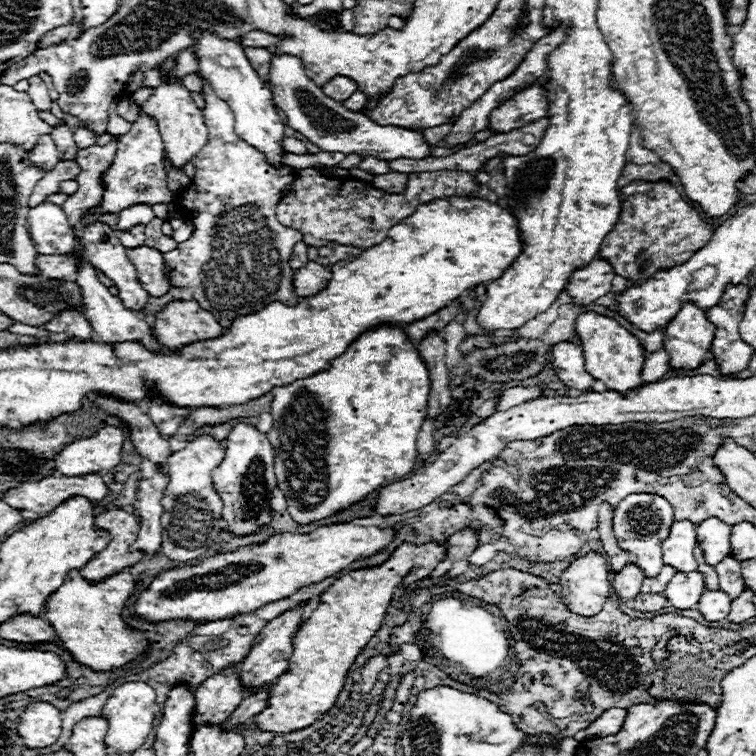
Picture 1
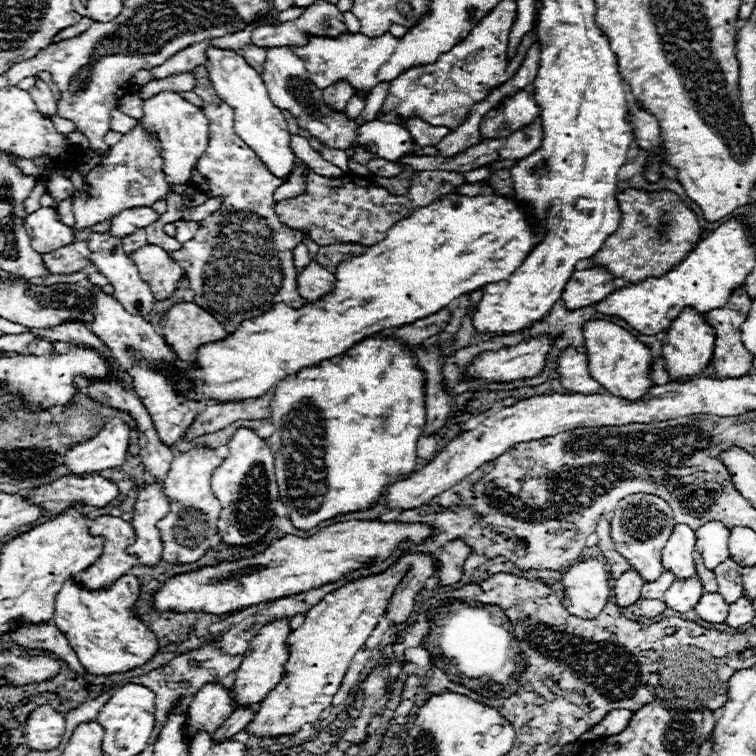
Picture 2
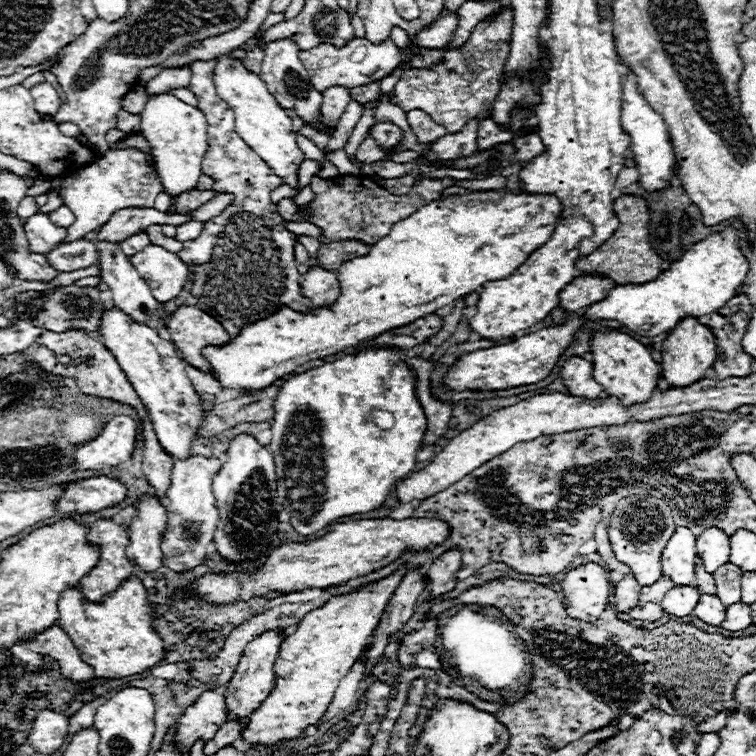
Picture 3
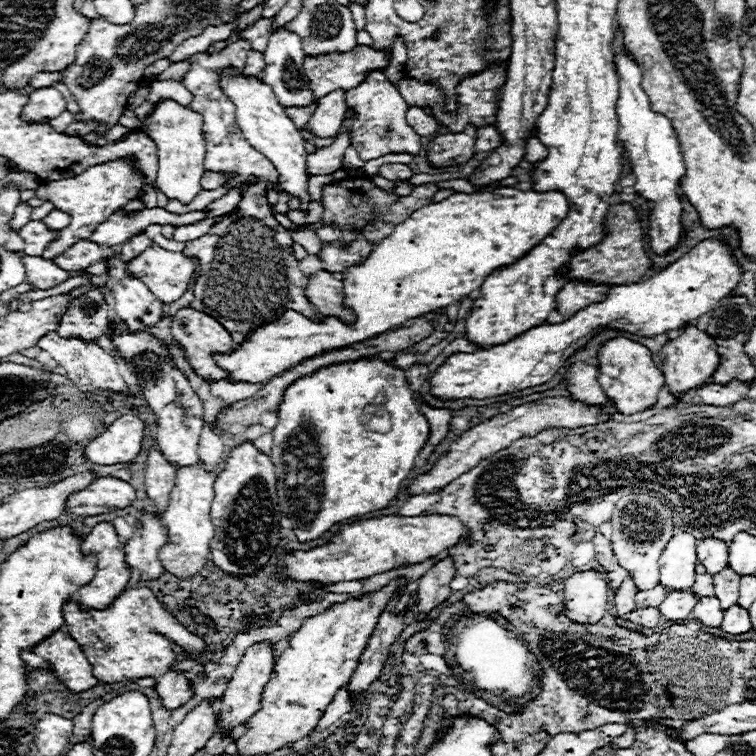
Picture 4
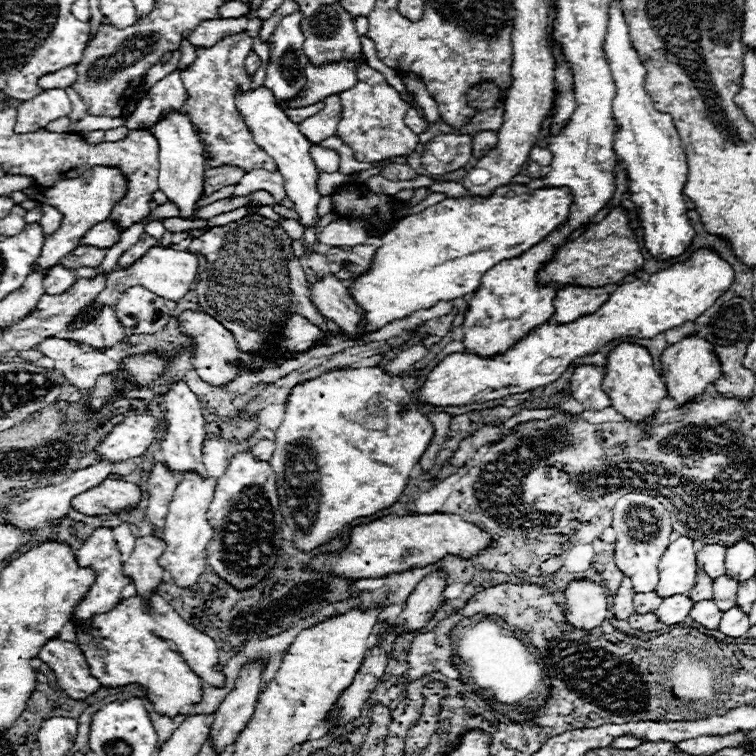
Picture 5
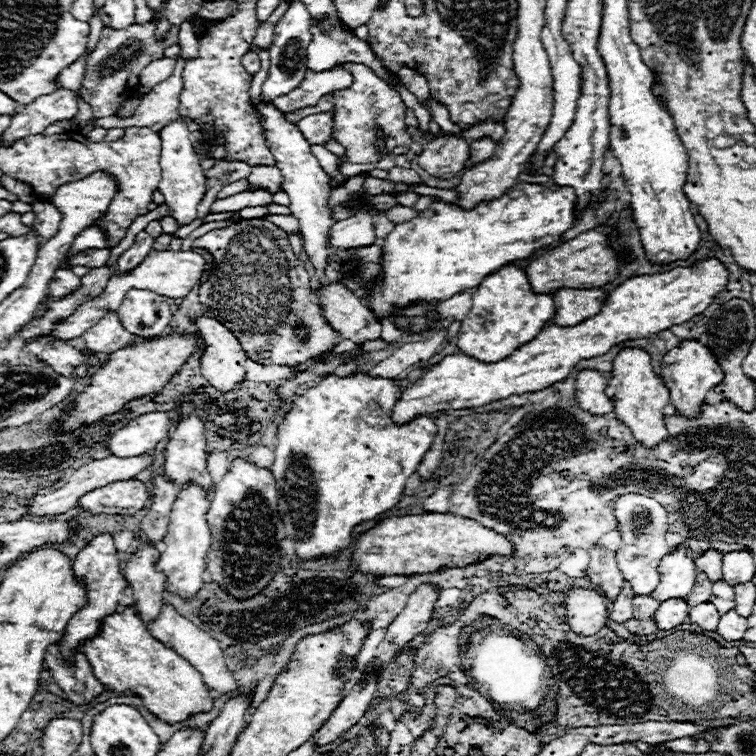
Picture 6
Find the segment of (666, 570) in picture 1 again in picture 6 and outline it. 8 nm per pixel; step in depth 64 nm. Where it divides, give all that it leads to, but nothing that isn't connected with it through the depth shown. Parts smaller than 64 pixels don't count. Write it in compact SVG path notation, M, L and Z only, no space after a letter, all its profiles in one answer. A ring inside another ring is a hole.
M634 596L634 600L632 600L634 618L638 618L638 620L652 620L652 614L656 612L658 606L660 606L660 602L654 600L652 596Z

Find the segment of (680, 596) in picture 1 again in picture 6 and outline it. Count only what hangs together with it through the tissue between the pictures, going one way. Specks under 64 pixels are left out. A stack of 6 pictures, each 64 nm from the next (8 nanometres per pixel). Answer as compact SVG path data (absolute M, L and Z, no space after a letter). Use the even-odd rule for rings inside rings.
M674 598L674 600L666 600L658 606L658 610L654 612L654 622L658 626L658 630L672 630L678 624L684 624L688 618L688 610L690 606L686 604L686 600L682 598Z

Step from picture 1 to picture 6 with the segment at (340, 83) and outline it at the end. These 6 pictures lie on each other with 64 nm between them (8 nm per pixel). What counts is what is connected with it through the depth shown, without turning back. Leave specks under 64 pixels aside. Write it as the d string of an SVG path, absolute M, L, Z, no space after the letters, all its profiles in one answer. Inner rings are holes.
M312 114L302 118L298 124L298 130L302 134L306 134L306 138L310 140L310 144L324 144L326 140L330 140L332 134L332 114Z

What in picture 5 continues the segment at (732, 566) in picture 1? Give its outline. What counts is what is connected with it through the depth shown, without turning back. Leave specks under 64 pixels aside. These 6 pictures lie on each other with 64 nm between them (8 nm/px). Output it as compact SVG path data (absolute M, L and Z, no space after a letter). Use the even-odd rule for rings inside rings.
M720 576L720 578L714 580L714 596L712 596L712 600L718 604L720 612L726 612L726 610L736 606L736 590L738 590L736 580L730 580L726 576Z

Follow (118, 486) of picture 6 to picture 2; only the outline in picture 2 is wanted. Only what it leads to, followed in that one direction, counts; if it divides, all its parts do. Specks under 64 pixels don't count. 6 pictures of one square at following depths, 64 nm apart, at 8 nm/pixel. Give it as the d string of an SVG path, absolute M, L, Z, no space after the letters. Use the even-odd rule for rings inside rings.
M100 474L64 476L52 484L30 490L30 500L42 504L48 514L60 514L74 504L104 508L118 498L120 490L114 482Z

